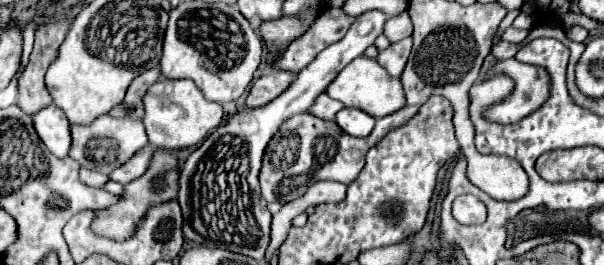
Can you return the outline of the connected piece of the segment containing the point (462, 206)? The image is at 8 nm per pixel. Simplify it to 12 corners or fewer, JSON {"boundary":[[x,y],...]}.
{"boundary":[[474,195],[454,201],[452,213],[464,225],[480,225],[486,205]]}

